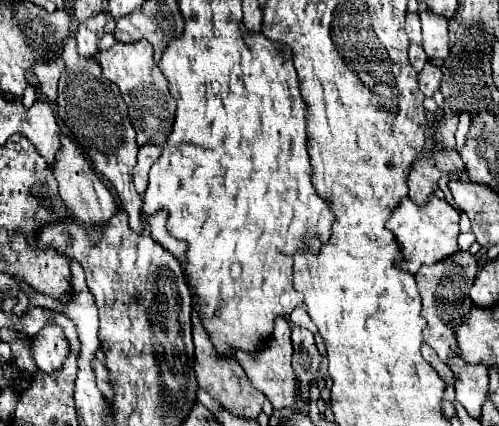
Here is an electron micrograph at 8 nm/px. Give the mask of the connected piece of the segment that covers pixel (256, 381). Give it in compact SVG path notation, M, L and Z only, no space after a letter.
M277 320L273 340L269 340L269 348L265 348L265 352L261 352L261 356L245 356L245 352L235 352L235 360L243 366L243 370L249 376L253 388L263 392L267 396L267 400L273 404L275 410L293 406L295 400L297 400L299 390L297 390L295 372L291 368L291 354L293 354L291 328L289 328L287 320Z

